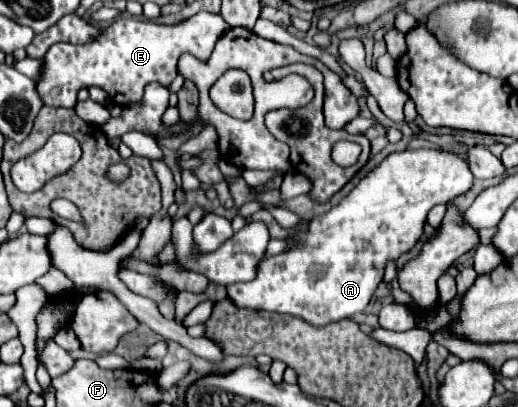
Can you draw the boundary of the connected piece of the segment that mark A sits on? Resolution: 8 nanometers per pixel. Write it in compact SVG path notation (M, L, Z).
M405 150L389 154L377 168L365 174L365 178L361 178L361 182L335 208L331 208L327 214L315 216L303 228L289 232L285 240L293 248L273 258L261 260L255 280L229 284L227 296L237 308L291 314L317 328L351 318L353 314L361 314L381 284L387 262L399 260L399 256L413 250L423 236L423 226L427 222L429 210L437 204L447 204L449 200L465 194L471 188L471 180L473 174L467 160L455 152Z

